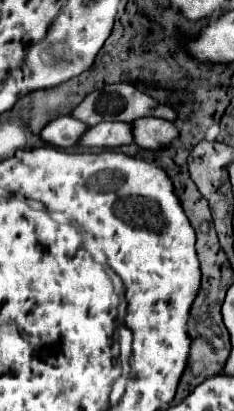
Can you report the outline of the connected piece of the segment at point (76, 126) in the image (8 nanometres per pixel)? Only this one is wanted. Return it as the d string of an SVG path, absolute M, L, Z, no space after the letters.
M67 115L67 117L57 117L55 121L51 121L43 131L41 131L41 137L55 145L55 147L63 147L63 149L69 149L69 147L75 147L79 145L81 137L85 135L85 131L89 129L87 123Z

